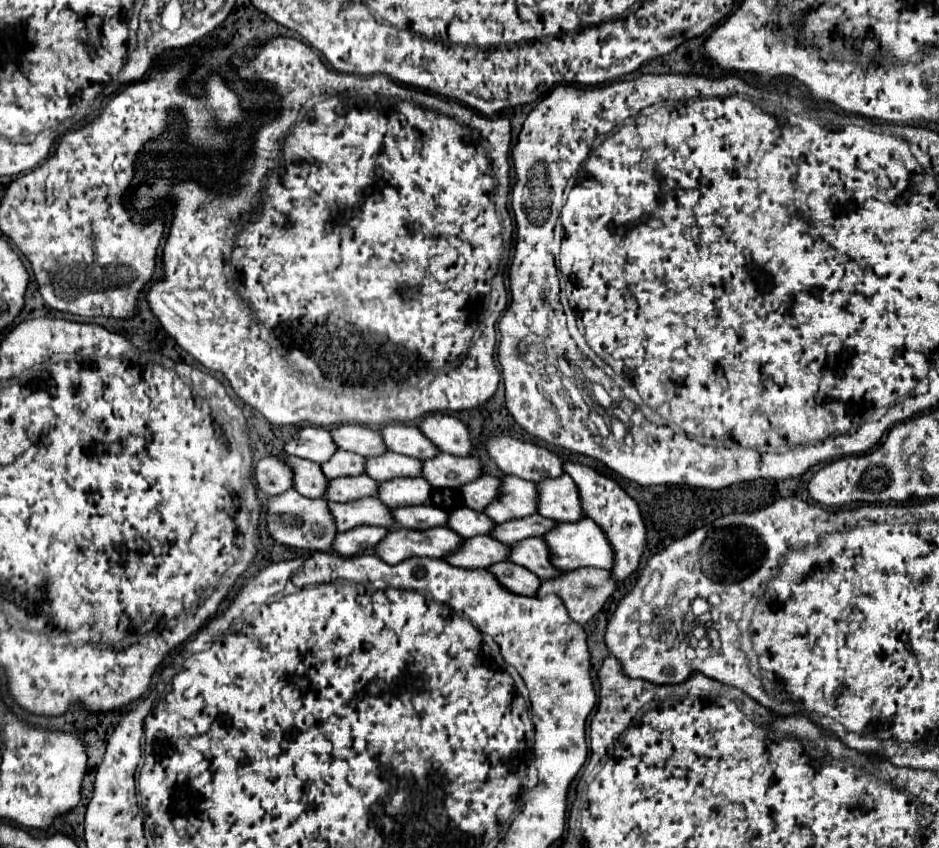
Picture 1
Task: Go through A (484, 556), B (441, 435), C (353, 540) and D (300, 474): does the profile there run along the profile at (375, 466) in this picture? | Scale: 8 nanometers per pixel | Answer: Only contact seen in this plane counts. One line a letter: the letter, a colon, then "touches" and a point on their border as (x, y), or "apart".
A: apart
B: apart
C: apart
D: apart

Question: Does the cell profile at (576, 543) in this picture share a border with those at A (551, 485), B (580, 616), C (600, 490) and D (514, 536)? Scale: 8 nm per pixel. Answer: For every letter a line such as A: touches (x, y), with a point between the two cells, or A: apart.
A: touches (571, 522)
B: touches (588, 566)
C: touches (605, 536)
D: touches (551, 531)

